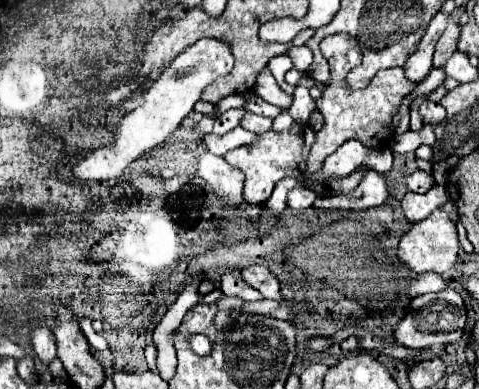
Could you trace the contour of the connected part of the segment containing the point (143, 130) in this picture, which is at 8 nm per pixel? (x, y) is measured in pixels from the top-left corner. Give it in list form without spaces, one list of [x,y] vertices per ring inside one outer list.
[[[203,38],[195,42],[193,46],[189,46],[171,62],[171,66],[161,74],[159,80],[155,80],[149,88],[143,90],[141,104],[121,118],[115,130],[113,142],[93,150],[83,160],[79,160],[71,168],[73,176],[83,182],[89,182],[89,180],[103,182],[103,180],[119,178],[133,160],[137,160],[141,154],[145,154],[147,150],[153,150],[165,138],[169,138],[173,130],[181,124],[181,120],[193,110],[195,102],[199,102],[203,88],[215,82],[219,76],[229,74],[231,68],[233,68],[233,54],[229,44],[215,38]]]

